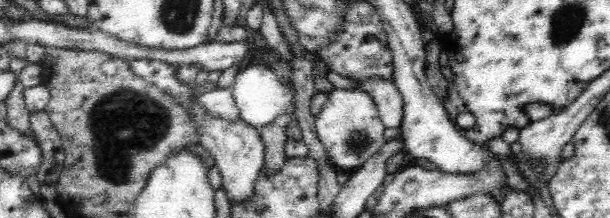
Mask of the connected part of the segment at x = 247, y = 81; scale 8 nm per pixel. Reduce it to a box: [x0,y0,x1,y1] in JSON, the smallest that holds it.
[230,62,295,128]

